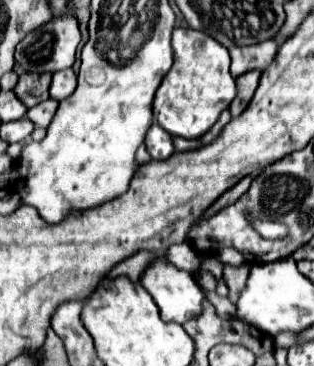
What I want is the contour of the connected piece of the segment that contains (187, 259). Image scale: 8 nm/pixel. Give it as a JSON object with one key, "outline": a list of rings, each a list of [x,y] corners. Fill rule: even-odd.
{"outline":[[[188,242],[170,246],[166,258],[179,269],[188,272],[199,269],[201,264],[195,249]]]}

